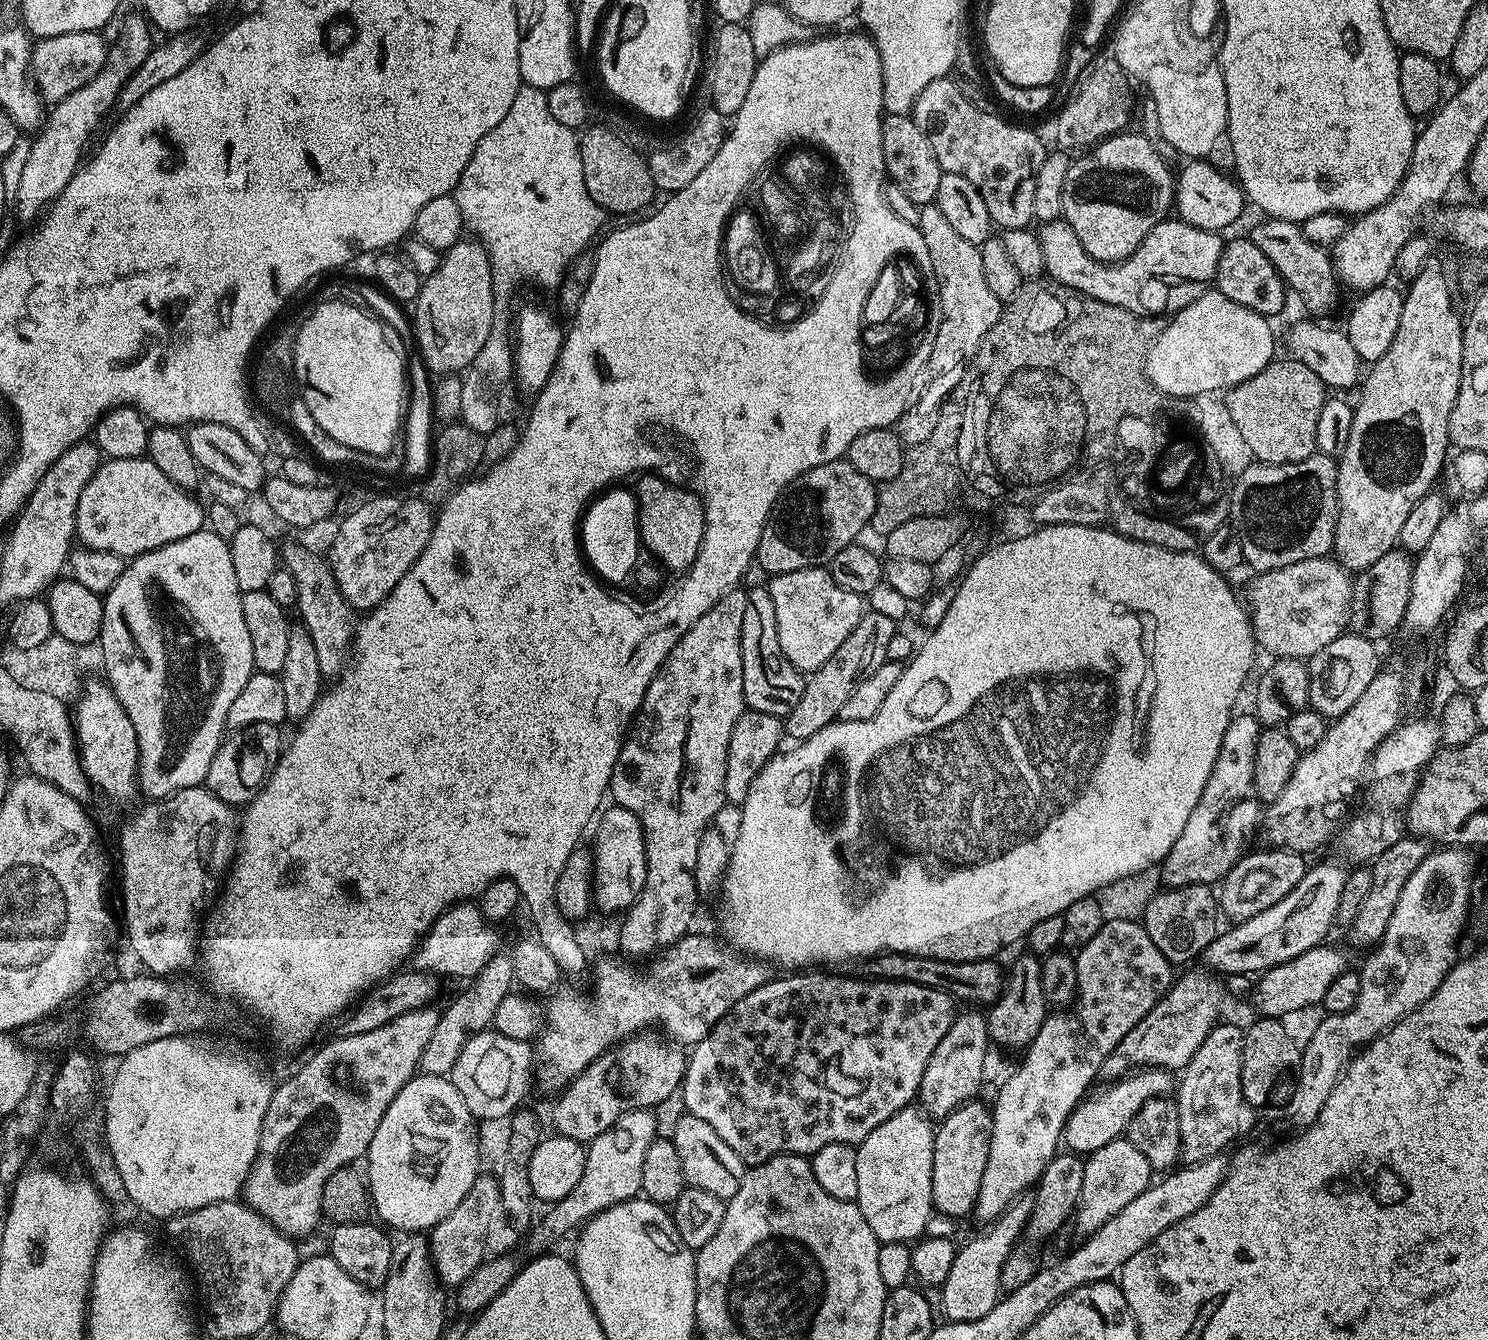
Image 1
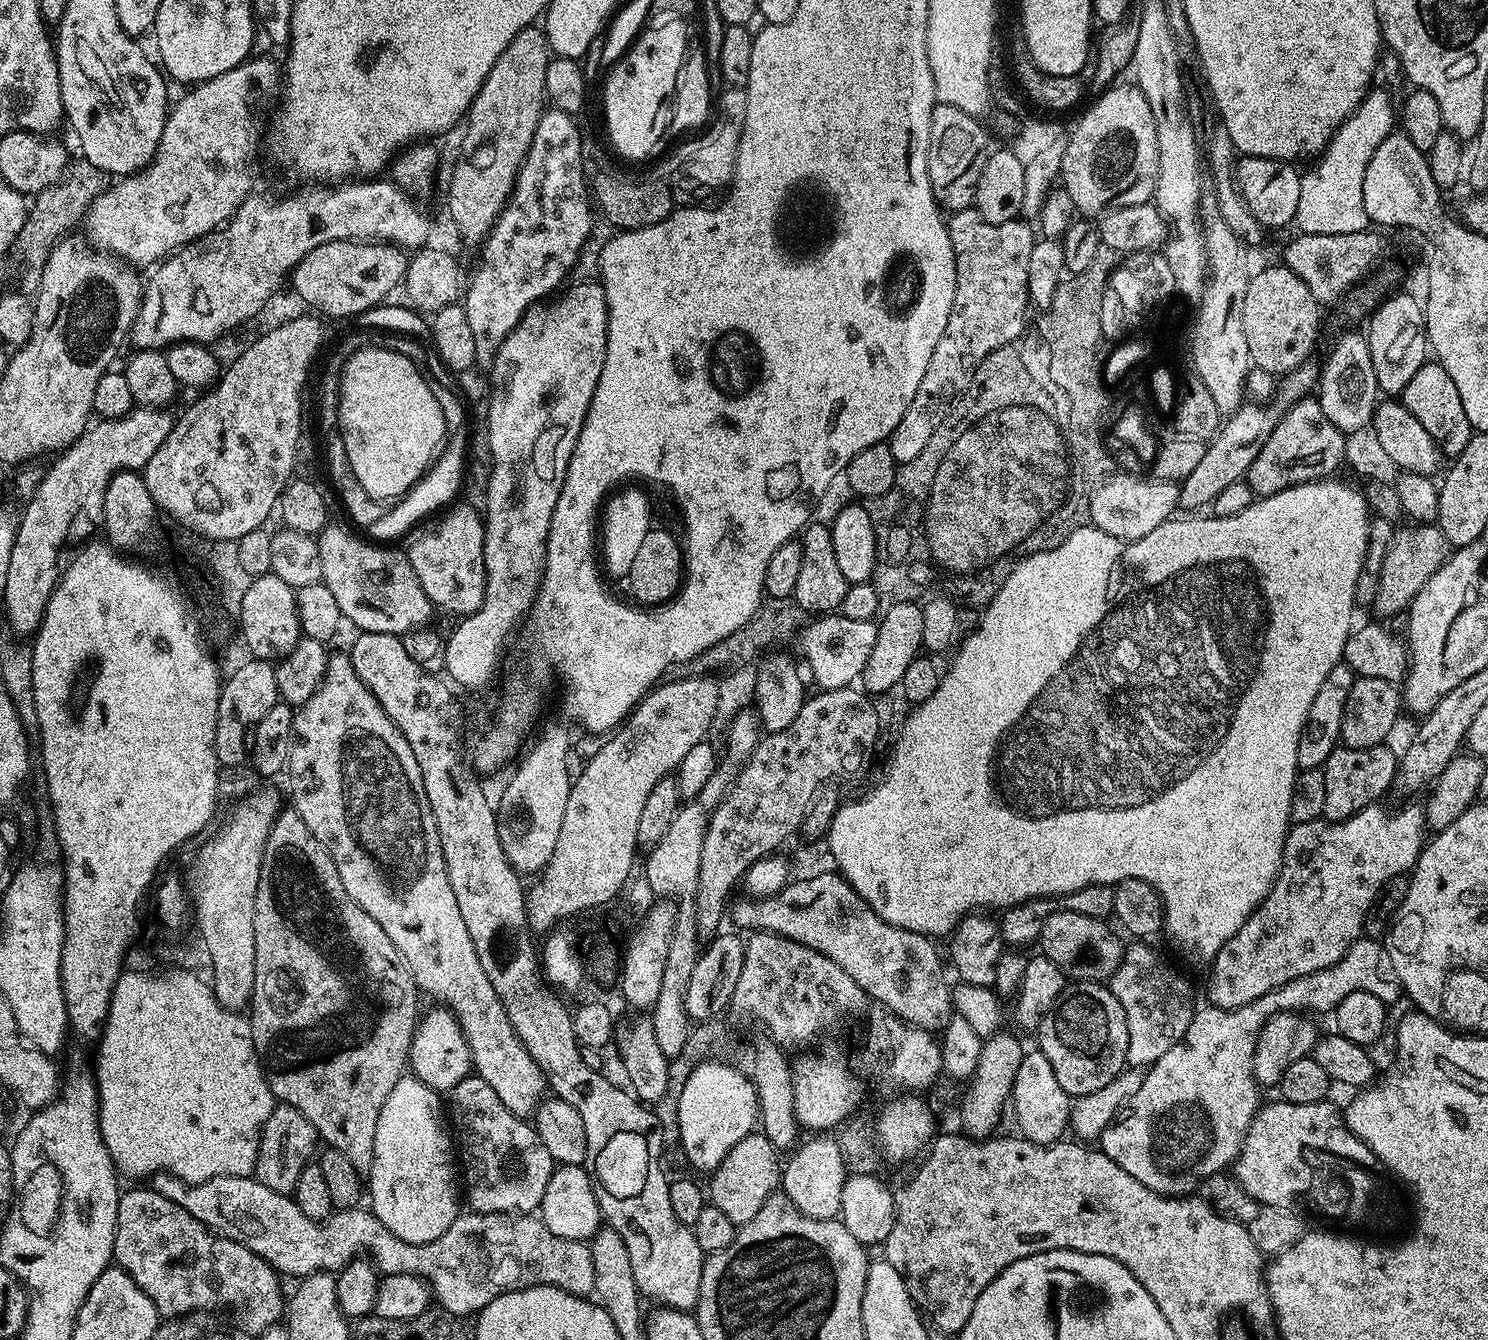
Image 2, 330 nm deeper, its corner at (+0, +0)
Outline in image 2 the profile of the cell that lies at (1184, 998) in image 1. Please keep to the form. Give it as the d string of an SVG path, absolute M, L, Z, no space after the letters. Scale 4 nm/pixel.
M1379 803L1371 804L1358 814L1354 814L1349 820L1326 820L1318 819L1301 824L1292 824L1288 829L1288 837L1284 843L1284 861L1280 863L1280 873L1276 875L1276 881L1268 892L1268 897L1242 922L1242 926L1236 934L1224 946L1218 950L1213 958L1208 972L1208 1000L1207 1003L1214 1008L1237 1008L1246 1006L1246 1002L1254 1002L1254 998L1262 998L1262 994L1270 994L1270 990L1278 990L1278 986L1286 986L1286 982L1294 982L1294 978L1302 978L1302 974L1314 974L1314 970L1326 970L1326 966L1334 966L1346 950L1355 940L1361 939L1366 922L1366 914L1370 906L1376 901L1376 895L1382 890L1382 886L1391 876L1405 875L1409 870L1415 868L1416 860L1426 843L1426 825L1424 822L1424 810L1419 803L1408 804L1405 808L1380 808Z

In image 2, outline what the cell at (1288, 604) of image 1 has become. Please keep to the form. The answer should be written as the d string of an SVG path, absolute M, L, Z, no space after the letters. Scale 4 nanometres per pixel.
M1413 523L1410 527L1412 528L1397 527L1393 531L1392 541L1386 550L1386 558L1382 562L1380 581L1376 583L1374 608L1375 611L1380 611L1384 618L1405 611L1408 605L1412 603L1412 599L1418 594L1418 590L1422 590L1422 586L1426 586L1428 579L1447 562L1450 555L1450 545L1446 534L1442 534L1442 530L1435 523Z

